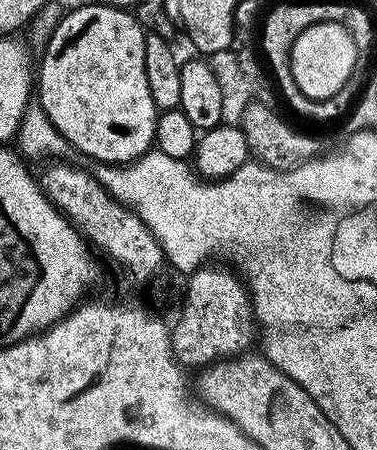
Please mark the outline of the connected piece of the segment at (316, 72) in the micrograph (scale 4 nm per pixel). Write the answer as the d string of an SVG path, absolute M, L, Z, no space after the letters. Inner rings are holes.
M317 22L304 29L292 45L292 78L309 99L333 98L356 71L357 61L355 42L341 24Z

